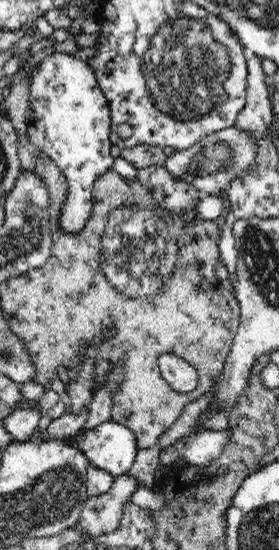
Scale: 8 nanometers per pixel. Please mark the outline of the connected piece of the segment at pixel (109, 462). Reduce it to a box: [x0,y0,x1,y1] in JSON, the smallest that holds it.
[75,420,139,477]

